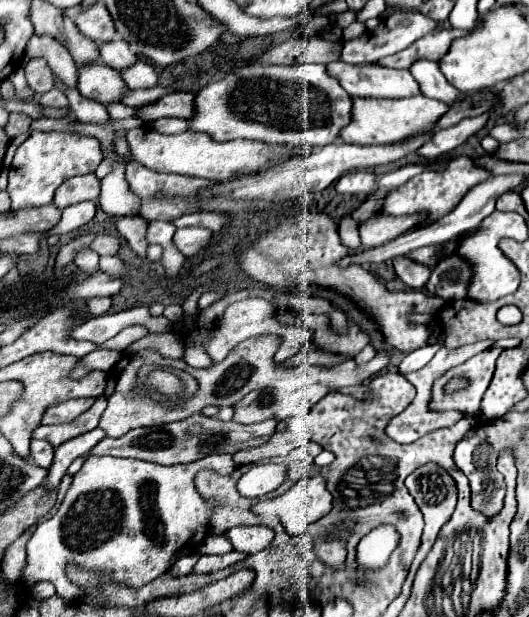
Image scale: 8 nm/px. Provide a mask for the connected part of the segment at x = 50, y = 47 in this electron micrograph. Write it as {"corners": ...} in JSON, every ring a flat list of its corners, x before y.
{"corners":[[32,34,26,46,26,56,30,58,44,58,50,66,50,70,66,84,66,86,76,86,76,62,68,54,68,50,56,42,56,38,48,38]]}

